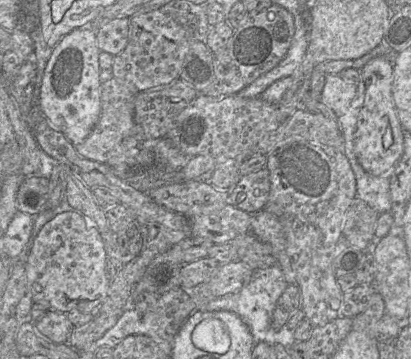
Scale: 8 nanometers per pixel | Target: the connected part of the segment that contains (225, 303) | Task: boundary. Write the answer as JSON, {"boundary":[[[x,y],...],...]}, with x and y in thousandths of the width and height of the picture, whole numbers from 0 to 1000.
{"boundary":[[[676,738],[620,752],[603,791],[586,808],[509,836],[482,855],[491,866],[560,866],[577,875],[603,908],[620,955],[647,950],[659,911],[662,875],[672,844],[701,797],[691,763]]]}

